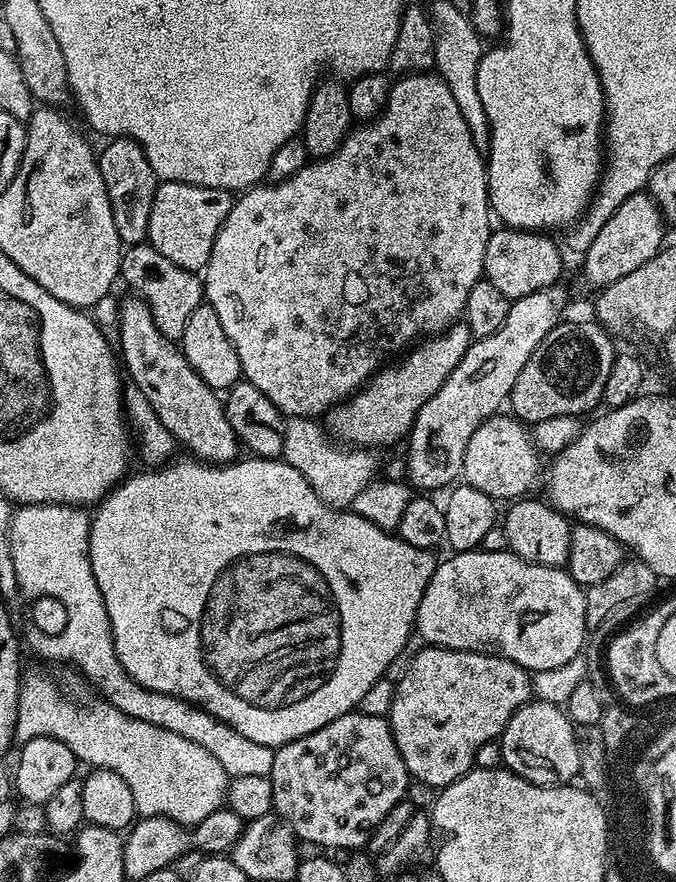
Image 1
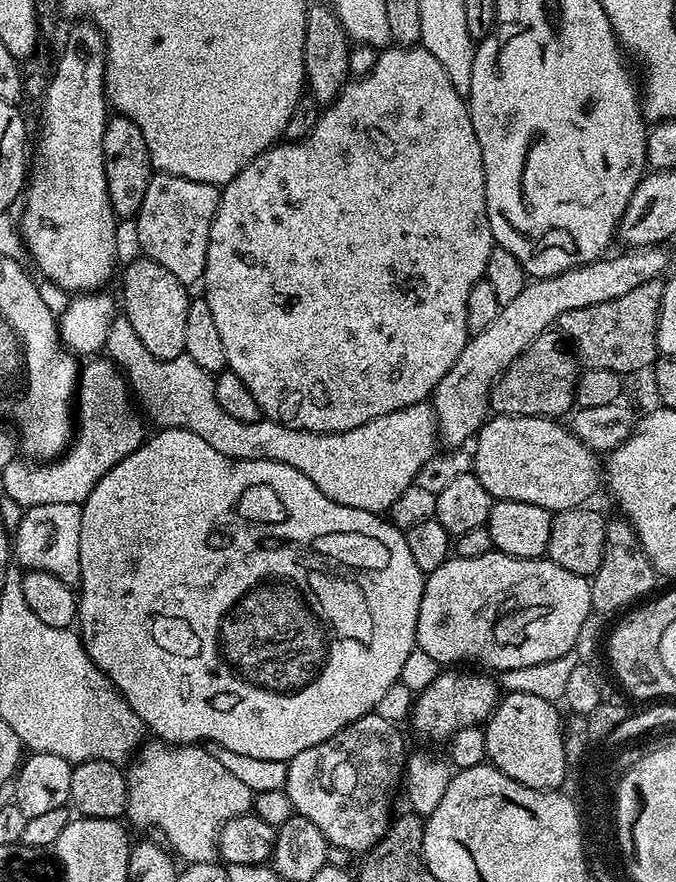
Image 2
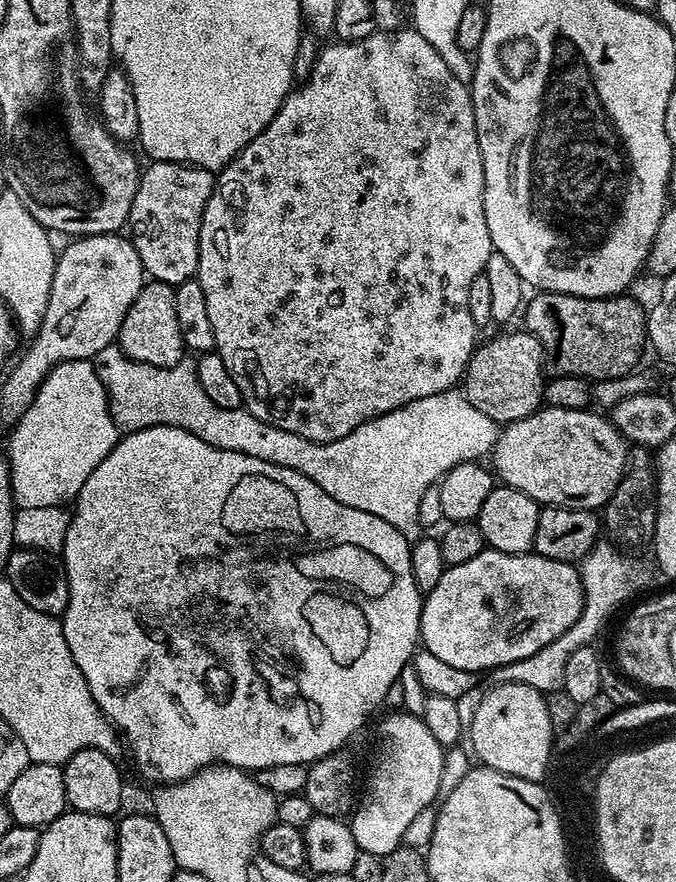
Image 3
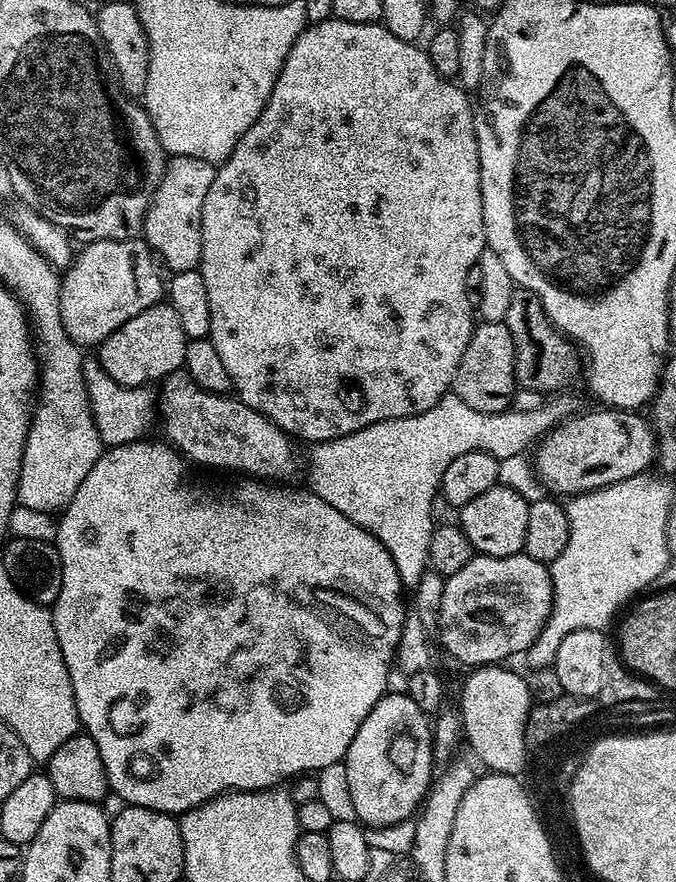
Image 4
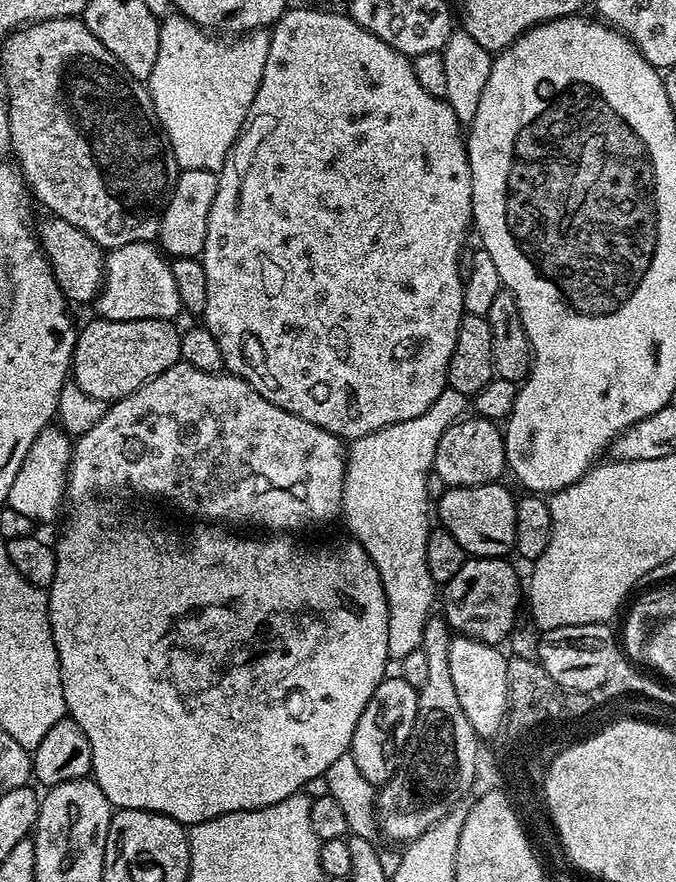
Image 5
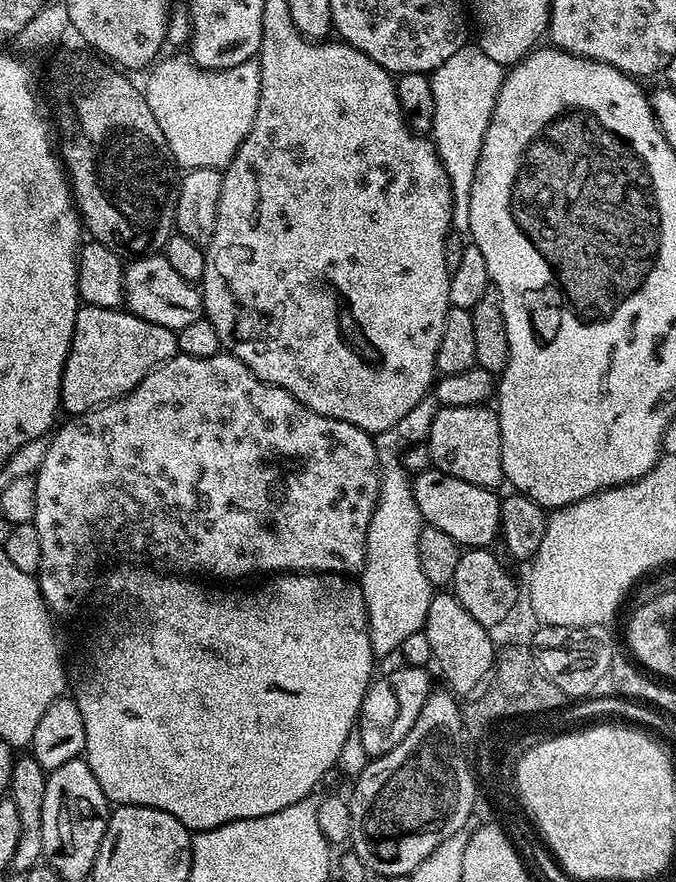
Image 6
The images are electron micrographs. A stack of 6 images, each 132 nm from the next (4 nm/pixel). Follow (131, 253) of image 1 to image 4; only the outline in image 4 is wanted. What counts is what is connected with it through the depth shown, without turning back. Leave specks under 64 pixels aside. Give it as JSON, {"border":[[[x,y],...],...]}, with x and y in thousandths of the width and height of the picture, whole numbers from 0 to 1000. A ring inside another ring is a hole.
{"border":[[[238,342],[198,356],[192,365],[175,370],[145,392],[145,407],[151,420],[188,440],[210,440],[241,432],[253,422],[271,418],[280,383],[269,374],[263,355],[246,342]]]}

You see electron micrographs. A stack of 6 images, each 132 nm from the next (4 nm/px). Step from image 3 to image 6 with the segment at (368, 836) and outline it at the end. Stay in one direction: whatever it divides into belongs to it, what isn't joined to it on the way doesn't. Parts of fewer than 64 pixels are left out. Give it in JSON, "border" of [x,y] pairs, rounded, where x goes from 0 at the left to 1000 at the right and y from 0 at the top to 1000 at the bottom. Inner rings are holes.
{"border":[[[599,755],[583,764],[558,765],[546,776],[544,786],[533,802],[530,824],[534,828],[541,855],[547,859],[583,850],[583,846],[589,846],[589,841],[595,841],[595,837],[607,832],[607,823],[618,819],[618,805],[624,805],[630,791],[642,783],[642,776],[633,768],[633,761],[632,756]]]}

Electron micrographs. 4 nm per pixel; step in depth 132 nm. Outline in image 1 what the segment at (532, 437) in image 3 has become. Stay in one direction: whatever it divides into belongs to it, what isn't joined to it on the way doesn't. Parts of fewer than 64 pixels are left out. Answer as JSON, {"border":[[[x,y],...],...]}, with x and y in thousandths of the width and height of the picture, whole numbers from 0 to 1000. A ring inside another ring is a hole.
{"border":[[[728,471],[713,478],[689,502],[683,544],[735,569],[762,569],[780,563],[793,543],[797,540],[800,543],[802,517],[787,501],[783,486],[756,471],[743,471]]]}

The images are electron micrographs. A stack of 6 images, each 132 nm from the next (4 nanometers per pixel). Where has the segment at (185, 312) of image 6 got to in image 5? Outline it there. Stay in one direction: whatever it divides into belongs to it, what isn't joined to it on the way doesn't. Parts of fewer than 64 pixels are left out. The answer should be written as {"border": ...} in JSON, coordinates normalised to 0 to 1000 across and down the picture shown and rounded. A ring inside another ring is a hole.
{"border":[[[198,274],[164,282],[154,291],[154,324],[139,341],[141,349],[141,357],[157,363],[259,364],[269,350],[254,300],[244,287],[225,274]]]}

